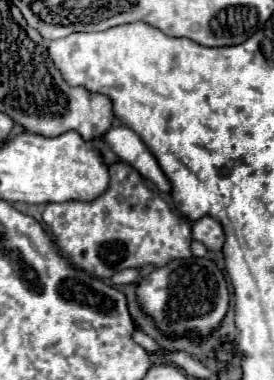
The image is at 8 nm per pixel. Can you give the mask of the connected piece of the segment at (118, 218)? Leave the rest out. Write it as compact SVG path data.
M120 162L110 168L110 186L106 194L96 198L94 202L62 202L62 204L46 204L46 210L42 214L44 224L48 232L54 236L54 242L58 244L60 252L78 268L86 270L90 276L108 280L112 274L126 270L126 268L160 268L166 266L172 260L178 258L190 258L192 256L192 226L190 222L172 212L170 206L154 194L146 184L144 178L128 164Z

